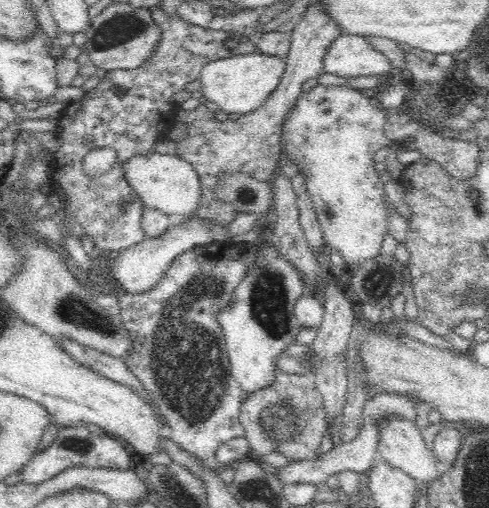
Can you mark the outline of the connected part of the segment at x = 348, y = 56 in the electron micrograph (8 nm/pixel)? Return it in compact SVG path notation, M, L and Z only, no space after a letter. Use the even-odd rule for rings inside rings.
M343 33L329 46L323 57L323 71L343 78L384 76L390 62L361 36Z

